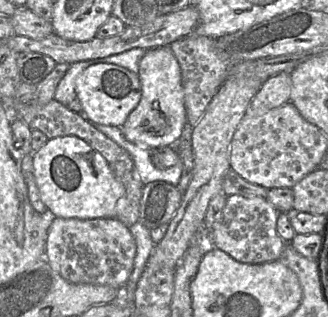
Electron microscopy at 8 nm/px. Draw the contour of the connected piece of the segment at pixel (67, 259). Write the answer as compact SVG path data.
M51 217L45 247L45 260L55 272L70 283L109 285L121 288L125 286L133 270L135 255L136 243L130 229L116 218L81 220Z

